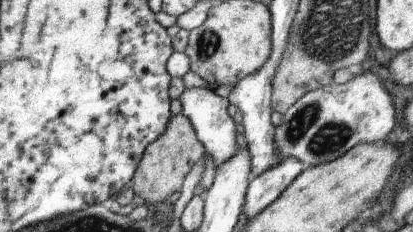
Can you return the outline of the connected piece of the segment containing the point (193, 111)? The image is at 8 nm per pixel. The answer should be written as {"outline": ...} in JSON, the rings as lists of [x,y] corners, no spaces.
{"outline":[[[185,88],[178,97],[181,105],[180,113],[191,122],[197,141],[201,143],[205,153],[212,159],[213,167],[220,166],[223,162],[233,157],[238,149],[237,135],[238,125],[236,119],[227,114],[229,103],[227,98],[215,94],[213,88]]]}

